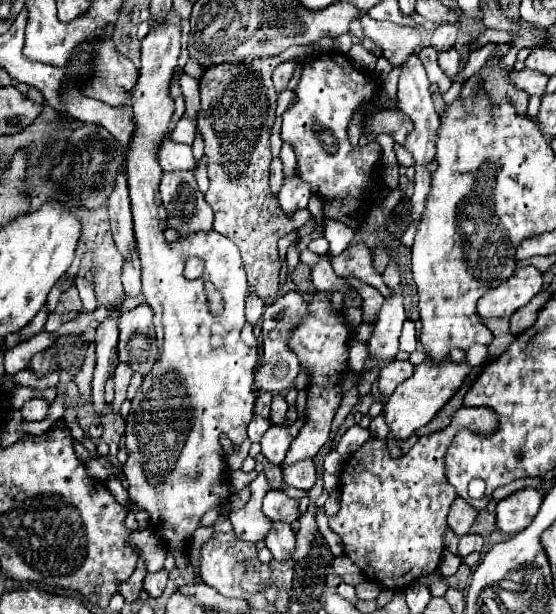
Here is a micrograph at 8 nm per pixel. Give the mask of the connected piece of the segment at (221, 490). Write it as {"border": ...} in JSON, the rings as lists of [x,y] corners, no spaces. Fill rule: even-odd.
{"border":[[[167,22],[159,24],[159,28],[151,28],[141,42],[139,80],[133,88],[135,136],[127,148],[127,178],[135,242],[141,258],[141,288],[147,304],[155,312],[153,324],[161,348],[159,360],[131,400],[131,412],[125,420],[125,448],[129,460],[123,466],[123,472],[129,482],[129,496],[151,516],[149,526],[157,526],[155,532],[173,552],[177,568],[185,568],[185,540],[189,540],[193,530],[199,528],[207,510],[221,508],[231,496],[229,484],[223,478],[227,464],[219,444],[219,434],[235,436],[235,440],[247,438],[247,424],[253,418],[255,404],[251,386],[259,352],[257,348],[245,346],[239,336],[245,324],[247,296],[247,276],[239,248],[215,230],[195,232],[179,242],[167,242],[163,236],[167,226],[167,214],[159,196],[163,170],[155,154],[167,134],[173,114],[169,84],[177,68],[179,52],[179,24]],[[191,256],[205,262],[205,272],[199,280],[187,280],[183,276],[185,260]],[[203,280],[213,282],[221,292],[225,300],[223,314],[213,316],[209,312]]]}

